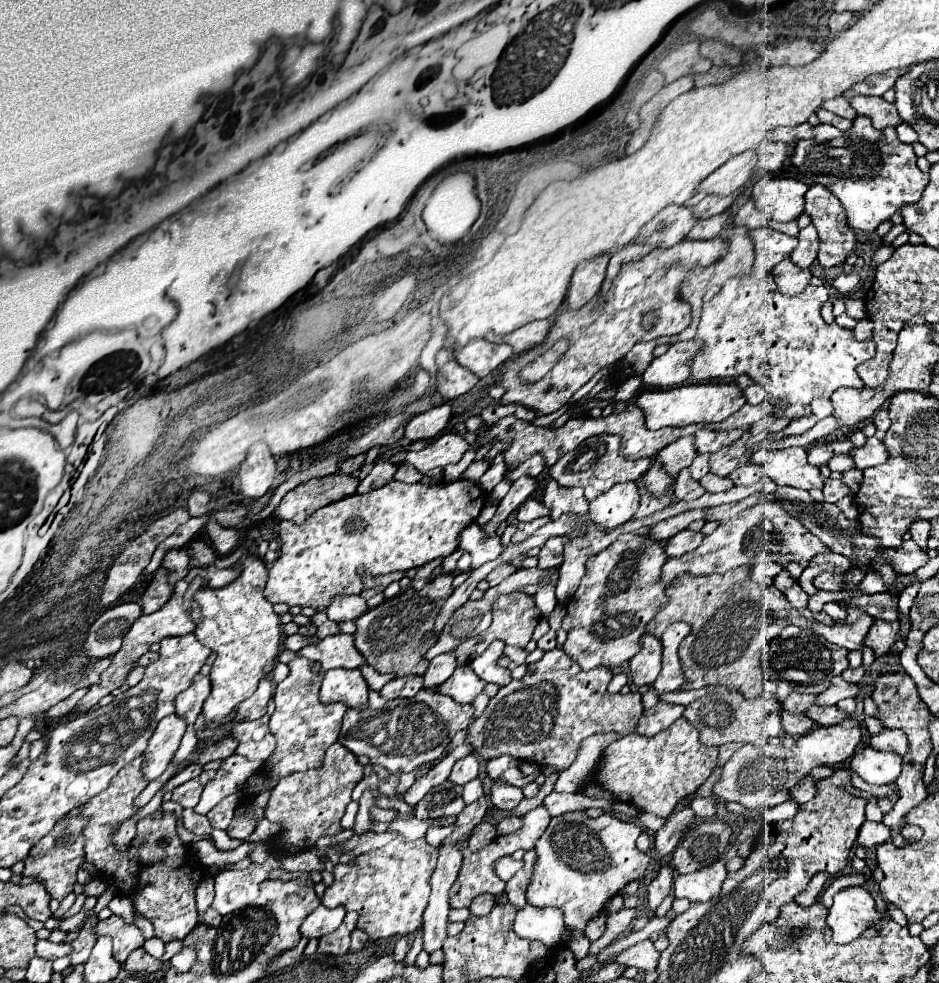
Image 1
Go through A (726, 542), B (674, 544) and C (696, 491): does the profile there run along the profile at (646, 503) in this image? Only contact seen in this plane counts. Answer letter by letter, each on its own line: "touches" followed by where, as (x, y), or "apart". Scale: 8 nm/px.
A: apart
B: apart
C: touches (673, 490)

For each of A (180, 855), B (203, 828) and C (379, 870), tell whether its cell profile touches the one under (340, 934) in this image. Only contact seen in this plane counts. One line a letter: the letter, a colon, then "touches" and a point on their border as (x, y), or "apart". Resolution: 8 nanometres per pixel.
A: apart
B: apart
C: touches (357, 918)

